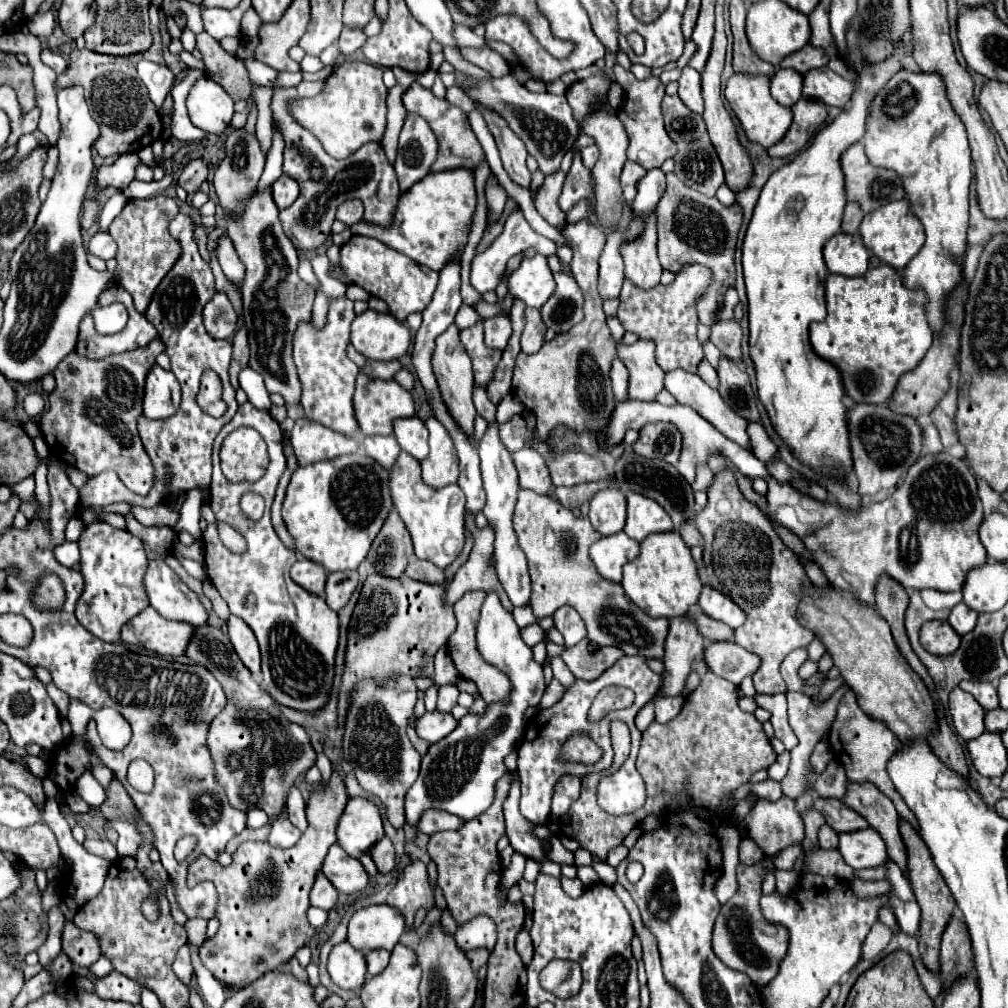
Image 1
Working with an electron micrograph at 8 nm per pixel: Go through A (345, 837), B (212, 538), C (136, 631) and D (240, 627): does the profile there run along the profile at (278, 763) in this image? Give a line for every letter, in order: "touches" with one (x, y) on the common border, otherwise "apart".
A: apart
B: touches (269, 695)
C: touches (190, 641)
D: touches (241, 659)

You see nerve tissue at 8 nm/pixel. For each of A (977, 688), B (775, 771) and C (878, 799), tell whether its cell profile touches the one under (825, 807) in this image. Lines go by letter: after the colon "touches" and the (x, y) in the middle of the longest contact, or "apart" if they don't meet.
A: apart
B: apart
C: touches (855, 811)

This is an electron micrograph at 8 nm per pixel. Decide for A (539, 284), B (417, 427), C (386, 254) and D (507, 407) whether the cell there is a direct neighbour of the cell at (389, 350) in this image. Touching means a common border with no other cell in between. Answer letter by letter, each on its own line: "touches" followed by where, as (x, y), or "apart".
A: apart
B: apart
C: touches (395, 317)
D: apart

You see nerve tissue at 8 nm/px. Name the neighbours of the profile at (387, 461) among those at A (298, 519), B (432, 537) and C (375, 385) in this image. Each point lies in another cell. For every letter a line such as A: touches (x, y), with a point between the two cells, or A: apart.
A: touches (375, 460)
B: touches (395, 460)
C: touches (377, 434)

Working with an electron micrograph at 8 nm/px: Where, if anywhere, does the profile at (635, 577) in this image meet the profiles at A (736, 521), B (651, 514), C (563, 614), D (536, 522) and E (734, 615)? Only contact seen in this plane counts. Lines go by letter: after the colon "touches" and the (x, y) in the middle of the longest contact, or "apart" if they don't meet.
A: touches (700, 577)
B: touches (657, 532)
C: apart
D: touches (639, 606)
E: touches (700, 593)

